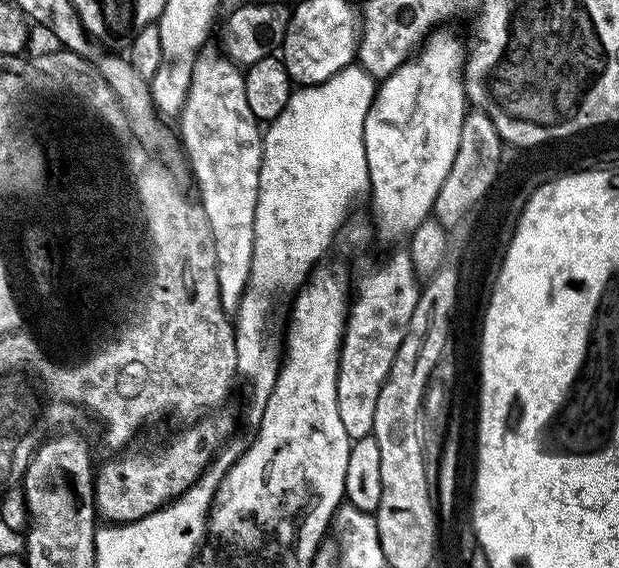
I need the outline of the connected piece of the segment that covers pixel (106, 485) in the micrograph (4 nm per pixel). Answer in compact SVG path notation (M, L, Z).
M220 410L185 426L188 427L178 431L166 444L152 452L116 456L116 459L97 469L95 511L103 521L110 524L135 522L167 502L175 501L199 478L222 446L231 439L234 422L230 415Z

